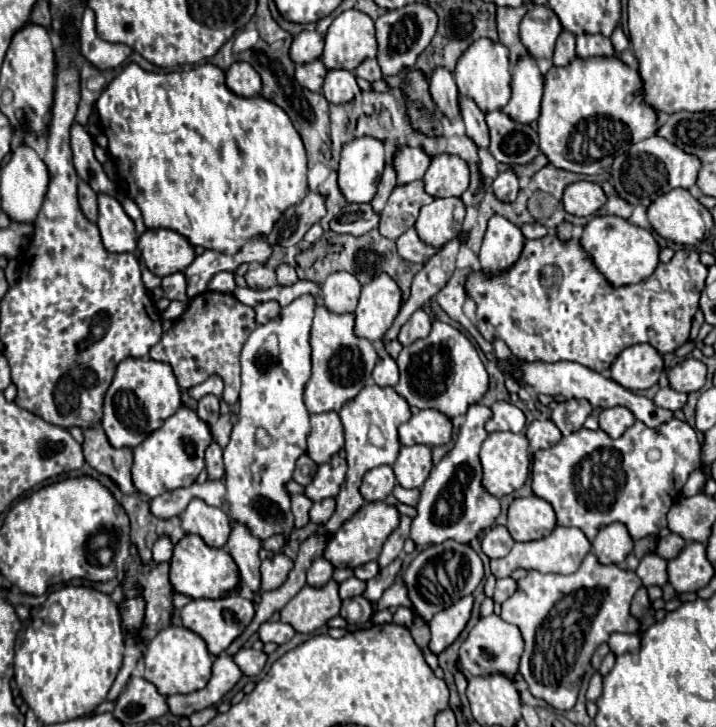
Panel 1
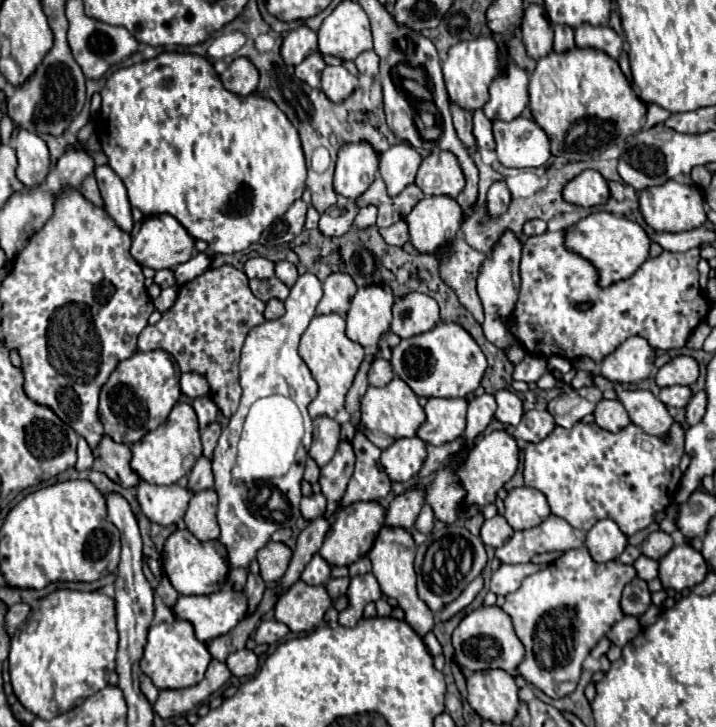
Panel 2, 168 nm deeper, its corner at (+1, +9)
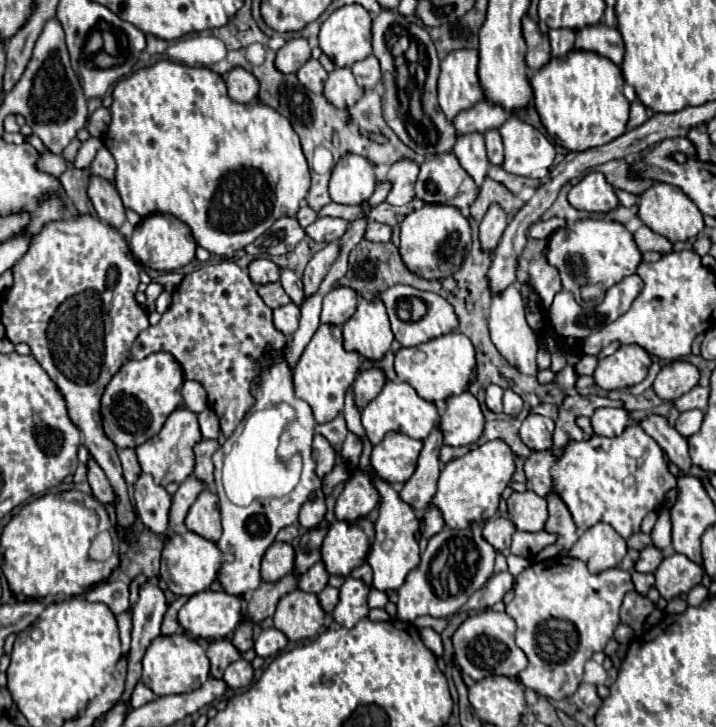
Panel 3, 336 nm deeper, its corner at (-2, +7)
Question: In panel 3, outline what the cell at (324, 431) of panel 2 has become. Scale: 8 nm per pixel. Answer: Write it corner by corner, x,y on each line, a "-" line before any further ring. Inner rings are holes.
315,435
313,439
313,459
317,463
317,477
323,477
327,475
333,467
335,467
335,461
337,461
337,455
335,455
335,449
331,447
331,443
327,443
327,439
323,439
323,435

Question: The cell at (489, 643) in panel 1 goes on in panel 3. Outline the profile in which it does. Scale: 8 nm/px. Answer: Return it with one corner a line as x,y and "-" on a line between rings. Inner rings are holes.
485,609
479,615
465,619
453,635
453,647
455,663
465,675
469,675
475,681
489,675
515,677
519,671
527,667
525,653
515,645
515,621
507,613

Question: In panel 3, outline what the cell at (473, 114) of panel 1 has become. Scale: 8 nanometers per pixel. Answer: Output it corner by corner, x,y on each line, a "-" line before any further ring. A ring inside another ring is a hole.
491,129
485,133
485,145
487,145
487,157
493,165
501,165
503,163
503,143
501,143
501,135
497,129

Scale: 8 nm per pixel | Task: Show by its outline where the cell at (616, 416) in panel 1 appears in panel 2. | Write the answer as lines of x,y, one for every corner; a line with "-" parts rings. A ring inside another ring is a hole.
602,399
594,409
594,417
596,417
594,423
610,433
618,433
630,423
628,413
618,399

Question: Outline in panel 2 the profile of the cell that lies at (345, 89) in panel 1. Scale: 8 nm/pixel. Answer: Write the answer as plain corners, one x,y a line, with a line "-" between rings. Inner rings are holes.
328,65
322,71
322,91
334,103
342,103
358,87
358,79
350,75
342,65

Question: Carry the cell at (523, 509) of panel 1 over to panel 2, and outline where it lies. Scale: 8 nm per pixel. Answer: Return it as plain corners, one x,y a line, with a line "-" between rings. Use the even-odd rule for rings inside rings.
518,487
508,491
504,505
506,505
504,517
514,531
532,529
550,515
548,501
544,501
544,495
528,487

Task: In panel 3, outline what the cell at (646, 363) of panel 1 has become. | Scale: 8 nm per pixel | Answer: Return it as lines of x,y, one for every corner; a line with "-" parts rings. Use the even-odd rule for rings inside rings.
621,345
613,355
599,361
593,379
603,389
621,389
647,377
651,357
639,345

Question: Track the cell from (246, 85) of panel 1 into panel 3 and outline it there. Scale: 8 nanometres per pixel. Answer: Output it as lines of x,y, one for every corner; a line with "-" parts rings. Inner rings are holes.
235,67
227,73
227,91
229,97
237,103
251,103
257,99
259,93
259,81
255,75
251,75
251,71
243,69
243,67

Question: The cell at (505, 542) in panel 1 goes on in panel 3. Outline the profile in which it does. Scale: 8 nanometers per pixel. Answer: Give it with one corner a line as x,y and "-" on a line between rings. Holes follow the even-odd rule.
497,517
497,519
489,521
489,523
485,523
485,527
483,527
483,539
487,543
491,543
497,551
505,551
505,549
509,549
511,537
513,537
515,531
517,529
515,529
515,525
509,519

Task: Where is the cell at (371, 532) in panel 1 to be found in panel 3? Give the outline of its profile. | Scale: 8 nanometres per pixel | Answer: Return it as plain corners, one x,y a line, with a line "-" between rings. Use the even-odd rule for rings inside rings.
363,517
357,521
335,521
321,545
321,561
333,575
347,577
355,567
365,563
375,525

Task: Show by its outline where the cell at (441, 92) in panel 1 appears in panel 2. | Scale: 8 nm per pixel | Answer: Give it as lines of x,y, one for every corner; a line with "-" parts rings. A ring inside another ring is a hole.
450,105
452,117
454,117
454,129
458,133
458,139
466,145
470,153
476,151
476,139
472,135
472,113
466,109
460,109
458,105

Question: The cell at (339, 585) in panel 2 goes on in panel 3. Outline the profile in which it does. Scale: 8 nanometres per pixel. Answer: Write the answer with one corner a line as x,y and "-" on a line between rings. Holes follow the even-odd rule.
327,585
327,587
319,593
319,601
321,601
321,607
323,607
325,611
333,611
335,605
337,605
337,601
339,601
339,589

